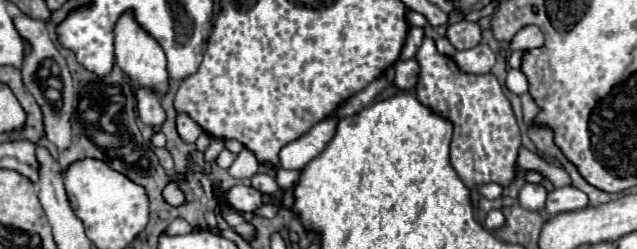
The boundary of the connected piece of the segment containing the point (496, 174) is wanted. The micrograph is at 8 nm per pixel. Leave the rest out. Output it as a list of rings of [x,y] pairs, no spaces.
[[[427,38],[419,48],[417,60],[421,74],[415,96],[433,114],[453,124],[451,166],[455,168],[463,184],[467,188],[477,188],[489,182],[509,186],[515,176],[515,160],[521,146],[521,136],[511,104],[503,94],[497,78],[493,74],[475,76],[461,72],[453,58],[441,56],[435,50],[435,42],[431,38]]]

